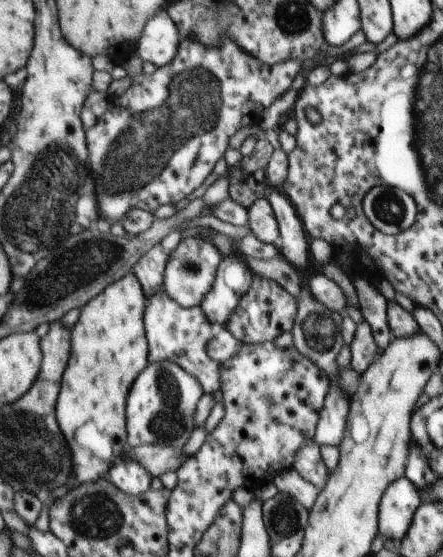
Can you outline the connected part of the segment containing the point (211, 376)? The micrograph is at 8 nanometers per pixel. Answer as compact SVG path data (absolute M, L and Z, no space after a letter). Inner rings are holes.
M161 288L147 300L144 324L147 332L149 362L176 362L199 379L206 394L217 392L221 388L222 364L208 355L208 342L215 336L216 326L207 318L201 307L183 308Z

